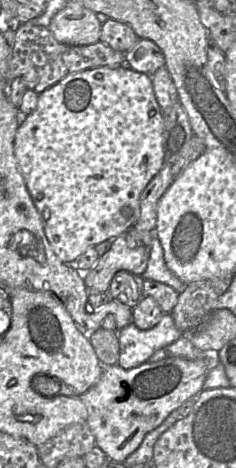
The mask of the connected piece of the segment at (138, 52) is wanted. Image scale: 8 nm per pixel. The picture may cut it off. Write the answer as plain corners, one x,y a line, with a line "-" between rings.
139,39
125,53
125,66
151,76
160,67
165,66
165,57
161,49
154,42
148,39

